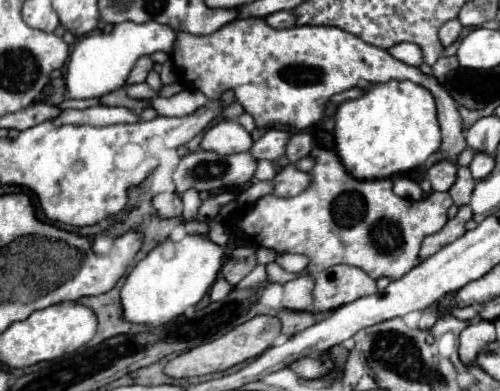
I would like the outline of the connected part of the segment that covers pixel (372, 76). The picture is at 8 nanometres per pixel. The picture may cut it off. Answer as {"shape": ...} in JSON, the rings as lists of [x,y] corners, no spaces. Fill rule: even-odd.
{"shape":[[[264,18],[234,20],[208,36],[180,32],[172,50],[172,60],[184,82],[210,100],[220,98],[226,90],[234,90],[236,100],[254,116],[258,128],[280,124],[294,130],[306,130],[324,118],[324,106],[332,94],[370,82],[412,80],[428,88],[436,100],[444,160],[456,164],[460,152],[466,148],[456,102],[434,78],[392,58],[386,50],[370,46],[358,36],[334,26],[292,26],[276,30],[268,26]]]}

